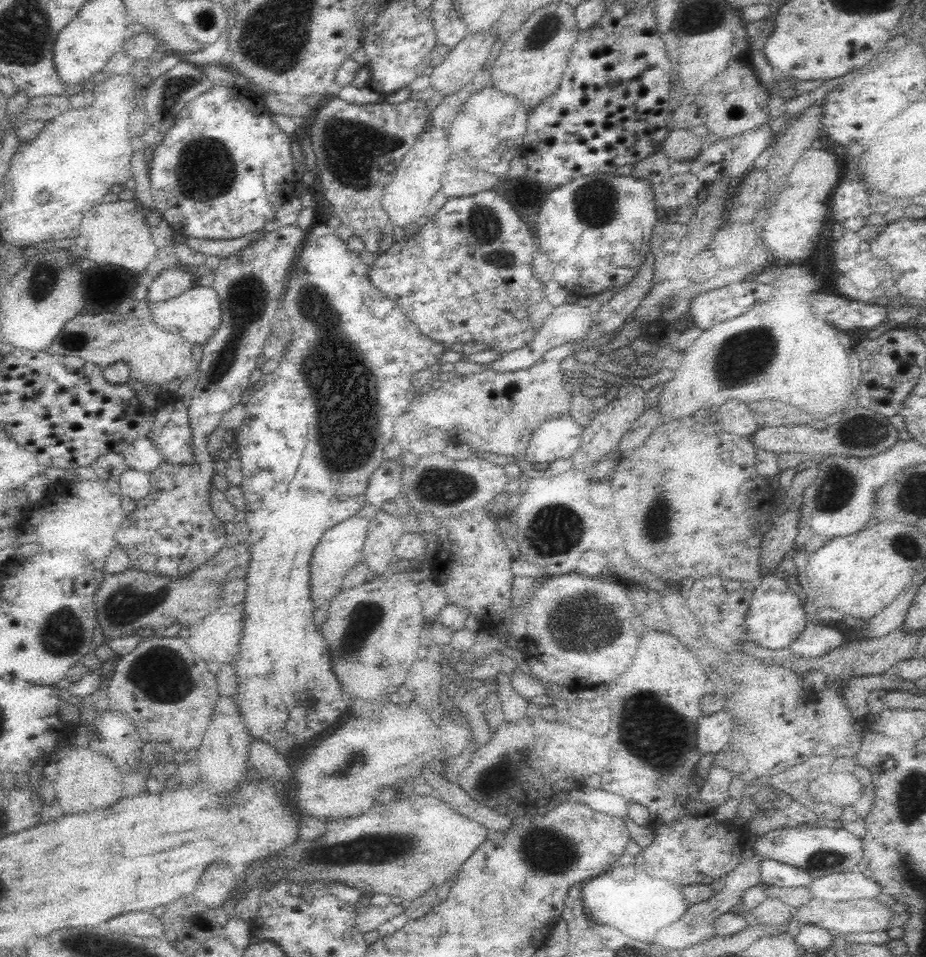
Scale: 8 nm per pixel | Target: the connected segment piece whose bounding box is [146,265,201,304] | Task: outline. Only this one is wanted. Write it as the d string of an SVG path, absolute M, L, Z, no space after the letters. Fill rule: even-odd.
M195 265L194 269L183 270L183 268L168 268L160 276L147 283L150 294L146 303L167 301L184 294L195 284L195 275L200 271L201 265Z

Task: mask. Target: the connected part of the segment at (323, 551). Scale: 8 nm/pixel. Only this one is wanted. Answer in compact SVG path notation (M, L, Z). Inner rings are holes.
M365 511L358 515L351 516L348 520L340 522L332 528L324 531L324 536L320 538L318 546L312 552L310 558L310 570L312 570L311 596L316 604L316 608L320 608L330 596L336 594L336 590L342 586L342 578L354 564L362 563L366 560L362 556L362 548L365 546L366 536L368 534L369 512Z

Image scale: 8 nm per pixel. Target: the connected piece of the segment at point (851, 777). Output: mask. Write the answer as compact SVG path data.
M832 771L828 776L822 776L812 782L810 794L820 802L834 802L840 806L850 807L864 792L864 785L858 781L852 771Z

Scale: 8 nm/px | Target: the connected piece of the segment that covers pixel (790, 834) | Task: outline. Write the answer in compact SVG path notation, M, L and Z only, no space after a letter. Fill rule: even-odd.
M789 824L768 831L754 841L753 849L762 858L805 870L813 878L822 878L828 874L853 872L863 854L861 831L853 825L820 828L808 824Z

